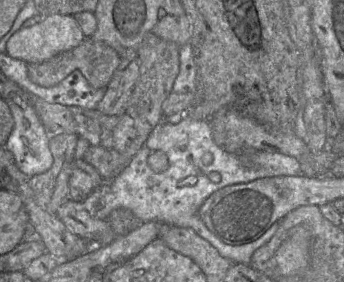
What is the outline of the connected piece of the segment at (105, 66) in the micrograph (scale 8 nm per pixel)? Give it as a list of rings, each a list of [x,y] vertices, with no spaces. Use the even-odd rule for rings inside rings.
[[[85,38],[77,47],[44,62],[27,63],[28,76],[33,83],[39,86],[51,87],[60,83],[74,70],[79,70],[93,88],[104,88],[108,85],[120,60],[120,55],[112,47],[91,38]]]

